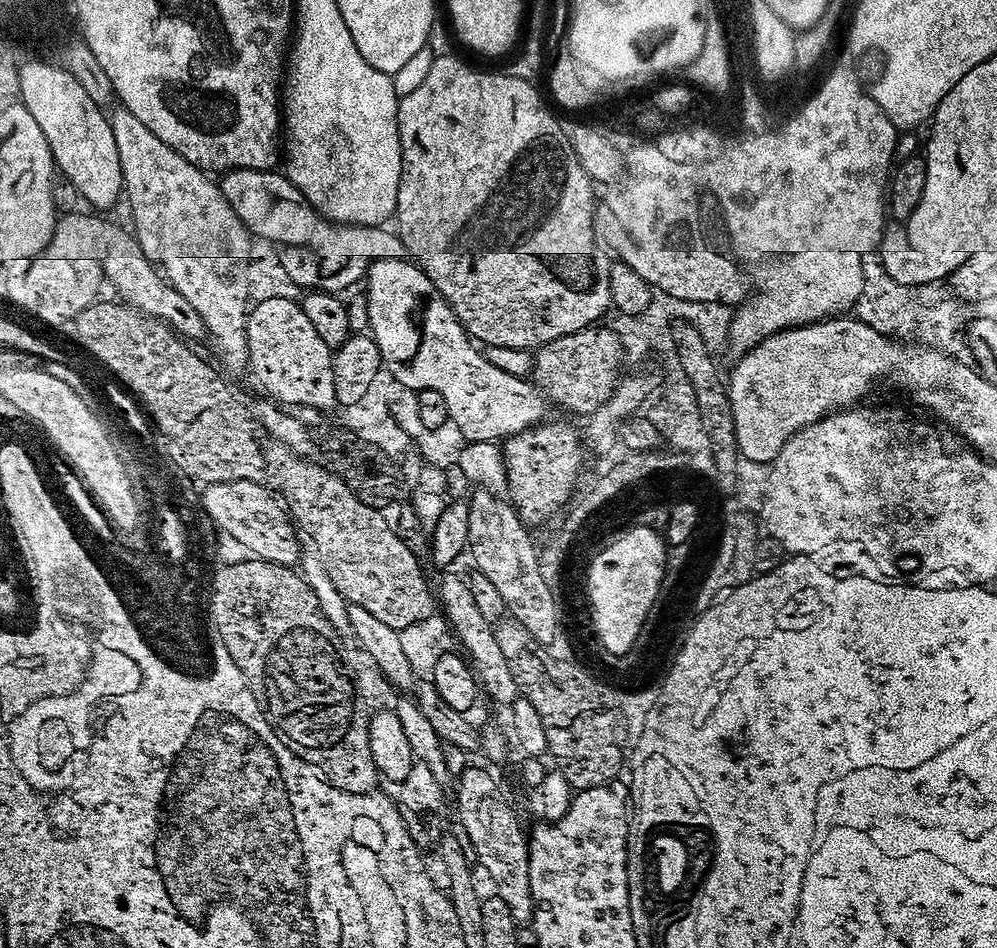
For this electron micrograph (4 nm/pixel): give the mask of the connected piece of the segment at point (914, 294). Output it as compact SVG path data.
M883 267L869 269L866 275L862 294L854 305L854 314L857 320L884 336L901 338L920 342L928 340L928 328L932 332L948 332L948 344L960 344L960 348L968 348L965 338L968 325L977 319L972 304L957 304L942 289L932 286L906 286L893 280Z

